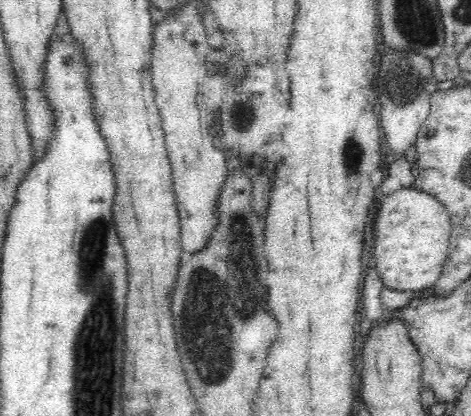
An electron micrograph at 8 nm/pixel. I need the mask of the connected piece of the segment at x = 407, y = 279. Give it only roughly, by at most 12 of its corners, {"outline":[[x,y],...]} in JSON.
{"outline":[[403,187],[381,196],[375,268],[414,293],[441,276],[445,205]]}

